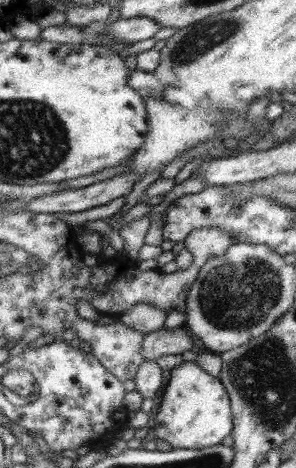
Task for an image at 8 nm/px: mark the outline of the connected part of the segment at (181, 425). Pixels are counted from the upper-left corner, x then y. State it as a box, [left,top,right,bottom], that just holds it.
[152,362,232,449]

